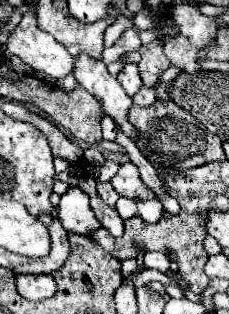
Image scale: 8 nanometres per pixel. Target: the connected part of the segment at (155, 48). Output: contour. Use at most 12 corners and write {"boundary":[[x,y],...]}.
{"boundary":[[162,41],[142,45],[140,77],[152,87],[170,67]]}

